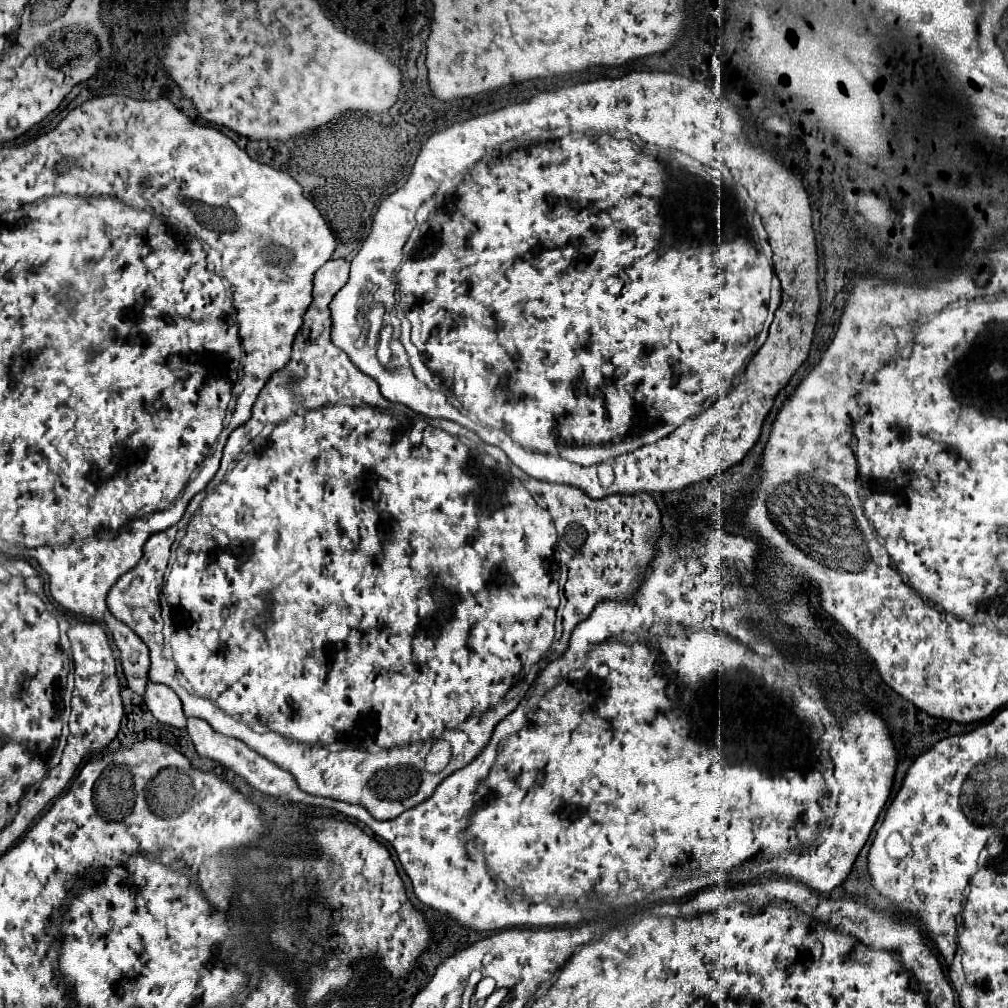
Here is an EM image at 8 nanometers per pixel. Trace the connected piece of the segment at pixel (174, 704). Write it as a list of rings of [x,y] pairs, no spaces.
[[[148,683],[146,705],[160,723],[172,725],[176,729],[186,729],[186,715],[182,709],[182,701],[170,687]]]

